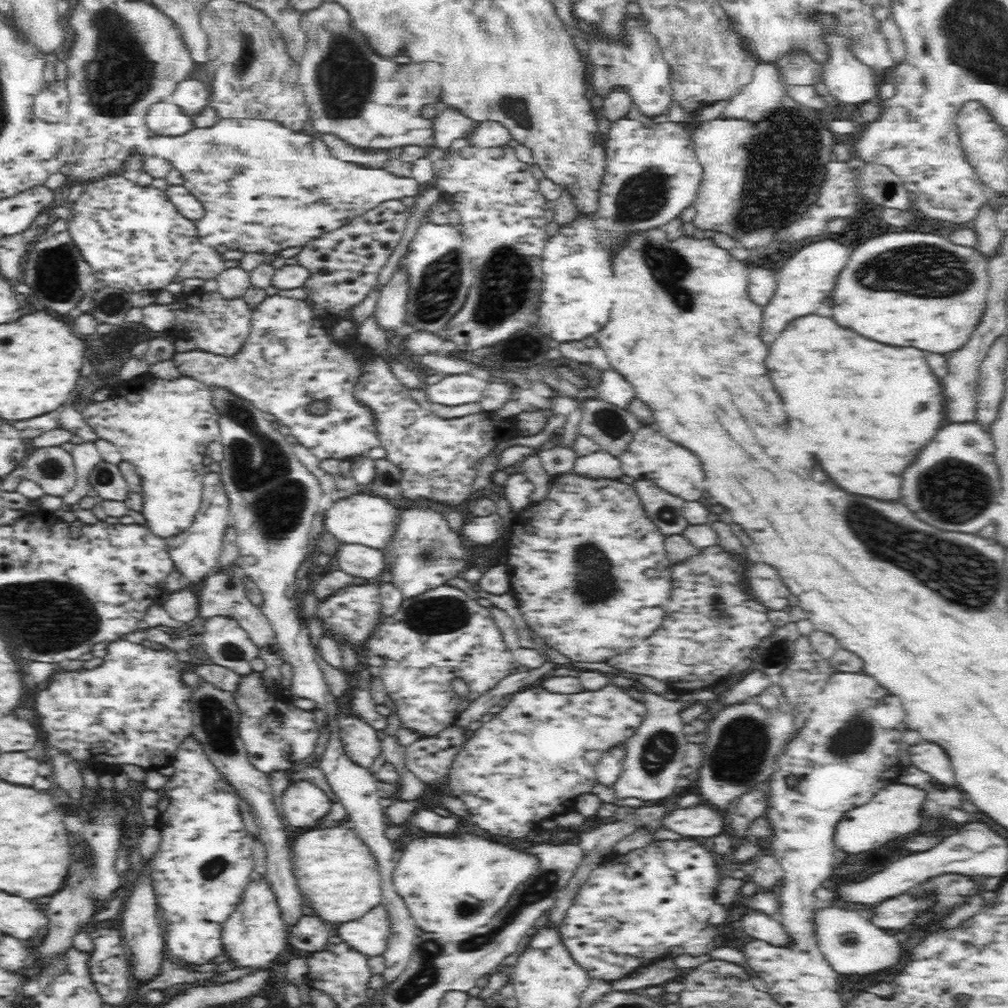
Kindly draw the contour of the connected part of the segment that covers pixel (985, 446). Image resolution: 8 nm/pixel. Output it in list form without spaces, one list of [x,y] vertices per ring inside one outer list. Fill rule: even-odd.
[[[948,424],[948,426],[944,426],[902,468],[898,500],[902,504],[906,504],[906,508],[914,514],[914,518],[918,518],[938,530],[975,534],[976,530],[990,524],[984,510],[996,498],[998,488],[1000,488],[997,467],[991,456],[993,450],[994,445],[990,434],[982,432],[977,424]]]

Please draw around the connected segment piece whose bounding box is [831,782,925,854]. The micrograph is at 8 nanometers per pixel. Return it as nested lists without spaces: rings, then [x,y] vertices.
[[[896,782],[884,786],[878,794],[874,794],[868,800],[868,804],[858,805],[844,813],[842,820],[839,820],[834,832],[832,832],[833,848],[838,848],[840,852],[848,852],[848,854],[858,854],[864,850],[878,848],[896,836],[916,832],[914,824],[918,824],[919,820],[917,820],[917,814],[914,810],[922,808],[925,800],[922,794],[923,792],[917,788]]]

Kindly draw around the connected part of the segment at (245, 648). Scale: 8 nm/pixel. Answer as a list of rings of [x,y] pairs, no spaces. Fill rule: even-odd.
[[[224,616],[205,620],[200,643],[207,652],[208,660],[241,678],[255,674],[250,661],[260,657],[260,648],[249,638],[249,634],[234,620]]]

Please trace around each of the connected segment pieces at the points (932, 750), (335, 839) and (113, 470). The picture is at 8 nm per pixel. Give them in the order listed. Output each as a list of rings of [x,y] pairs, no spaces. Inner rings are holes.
[[[924,740],[918,746],[910,748],[910,760],[919,770],[932,775],[940,780],[940,783],[958,786],[952,768],[950,768],[950,760],[942,746]]]
[[[346,826],[310,830],[296,836],[292,840],[292,872],[298,880],[298,890],[308,900],[314,914],[324,922],[341,924],[356,920],[366,908],[382,902],[378,872],[370,852],[352,830],[346,830]]]
[[[100,461],[89,474],[89,484],[102,500],[124,502],[128,498],[128,483],[121,475],[117,465]]]

